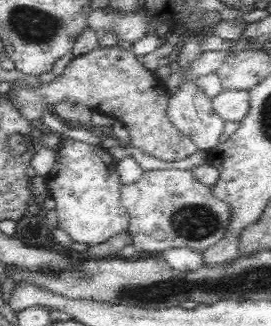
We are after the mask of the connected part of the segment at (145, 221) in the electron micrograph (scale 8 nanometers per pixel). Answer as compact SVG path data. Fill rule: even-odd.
M190 169L144 171L139 181L120 188L120 198L130 215L127 232L133 238L133 247L139 251L149 251L149 253L159 253L169 248L187 247L202 255L206 249L225 237L232 218L232 207L227 202L221 201L213 193L211 186L197 181Z

